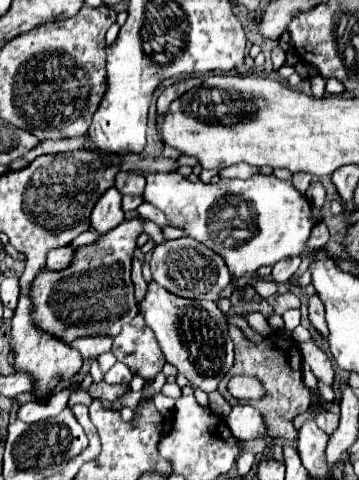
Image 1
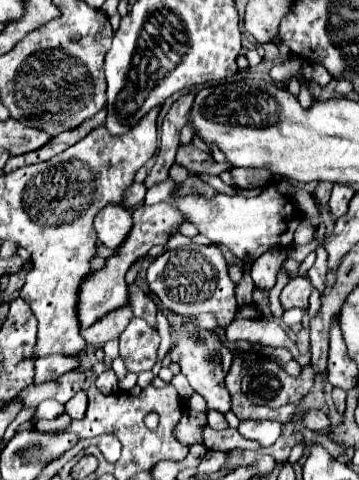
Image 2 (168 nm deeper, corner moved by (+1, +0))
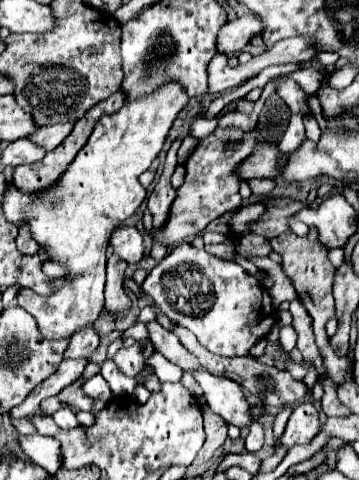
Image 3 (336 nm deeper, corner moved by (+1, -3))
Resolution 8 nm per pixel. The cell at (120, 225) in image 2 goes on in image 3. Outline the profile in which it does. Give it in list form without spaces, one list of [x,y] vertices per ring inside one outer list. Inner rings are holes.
[[[118,226],[110,236],[110,246],[114,248],[114,254],[118,254],[128,264],[136,264],[142,260],[144,244],[142,234],[136,226]]]

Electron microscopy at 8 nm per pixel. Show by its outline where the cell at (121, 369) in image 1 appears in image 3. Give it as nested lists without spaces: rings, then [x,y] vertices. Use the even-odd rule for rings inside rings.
[[[96,374],[96,376],[92,376],[90,380],[86,380],[86,382],[82,384],[82,390],[84,390],[84,394],[88,394],[90,398],[100,398],[100,400],[104,400],[104,402],[112,400],[112,390],[110,390],[108,382],[102,378],[102,374]]]

